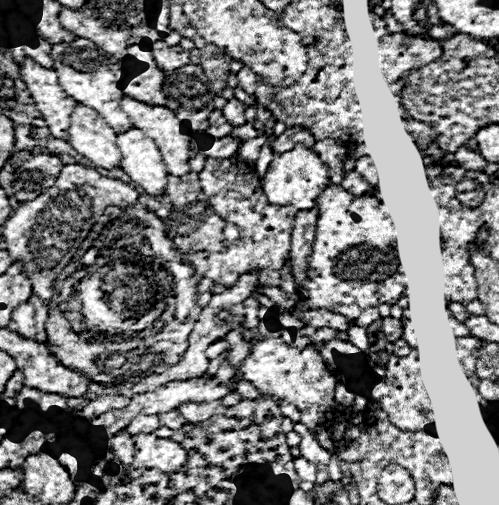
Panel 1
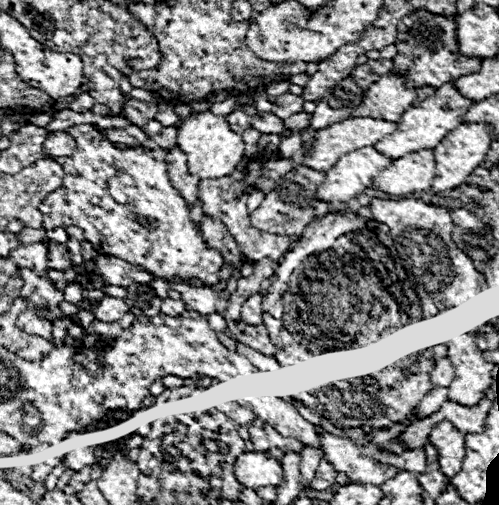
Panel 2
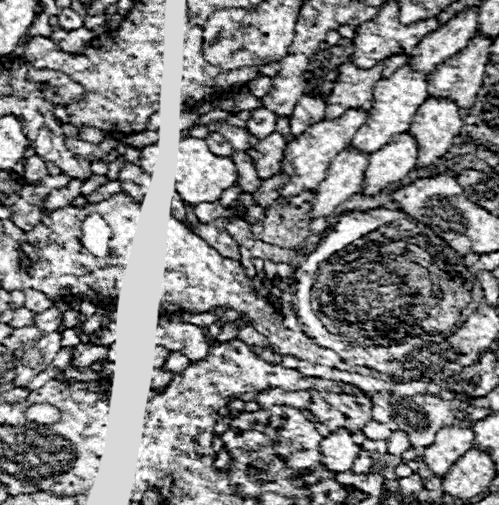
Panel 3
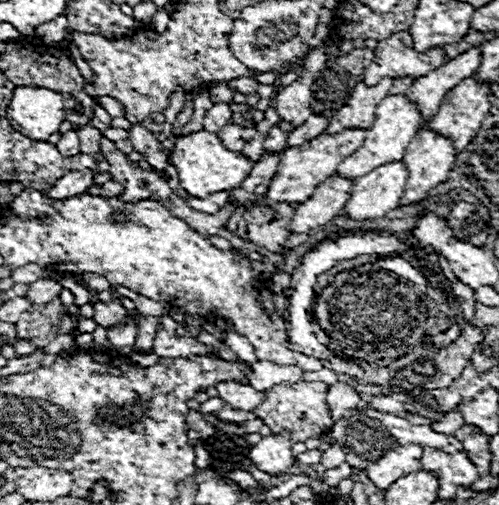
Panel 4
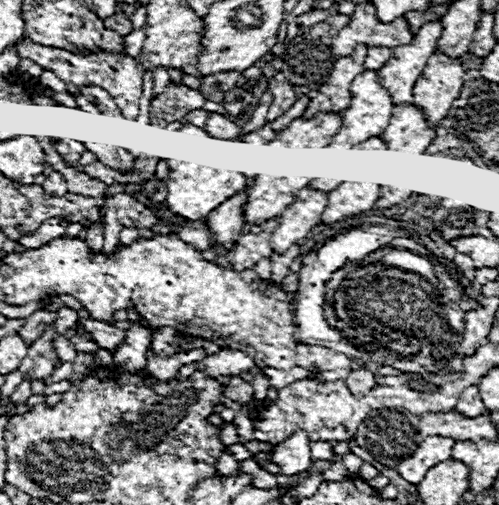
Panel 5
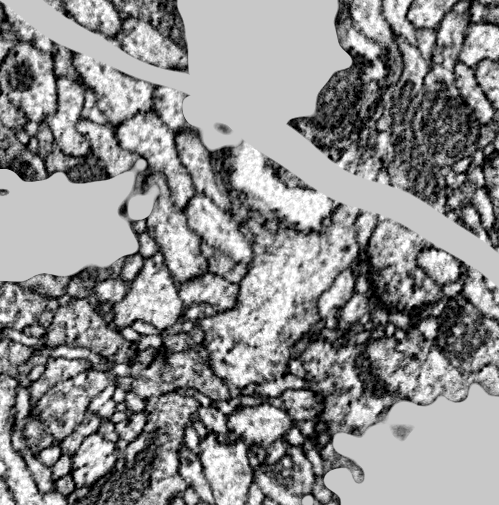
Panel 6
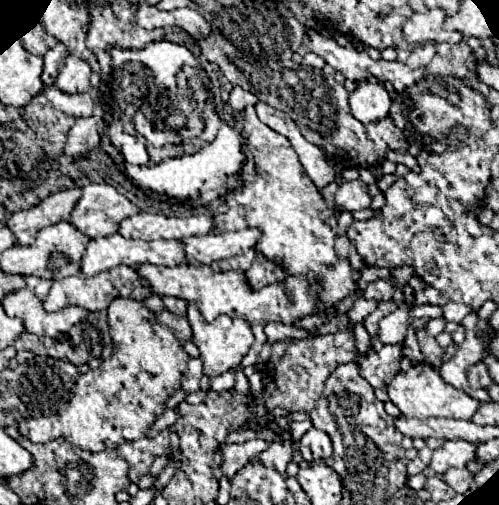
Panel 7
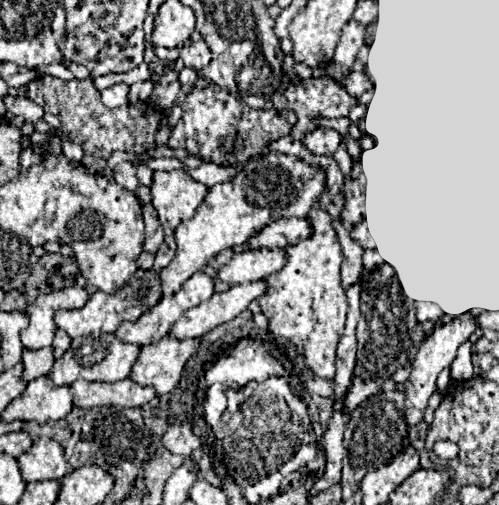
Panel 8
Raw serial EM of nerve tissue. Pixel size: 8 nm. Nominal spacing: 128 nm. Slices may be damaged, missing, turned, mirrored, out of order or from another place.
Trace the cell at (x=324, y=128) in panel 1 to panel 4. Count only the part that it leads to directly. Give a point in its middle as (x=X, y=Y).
(x=141, y=71)

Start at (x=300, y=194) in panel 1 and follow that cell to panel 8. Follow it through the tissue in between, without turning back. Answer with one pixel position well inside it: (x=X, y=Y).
(x=176, y=196)

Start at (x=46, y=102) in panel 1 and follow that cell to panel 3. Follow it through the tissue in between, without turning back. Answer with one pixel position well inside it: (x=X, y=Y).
(x=436, y=123)

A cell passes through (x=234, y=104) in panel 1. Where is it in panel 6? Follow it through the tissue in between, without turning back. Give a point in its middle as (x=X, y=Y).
(x=148, y=247)

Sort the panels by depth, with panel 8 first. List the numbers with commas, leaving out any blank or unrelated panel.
8, 7, 6, 5, 4, 3, 2, 1

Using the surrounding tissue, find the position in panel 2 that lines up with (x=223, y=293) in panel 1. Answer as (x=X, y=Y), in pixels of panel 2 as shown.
(x=246, y=279)

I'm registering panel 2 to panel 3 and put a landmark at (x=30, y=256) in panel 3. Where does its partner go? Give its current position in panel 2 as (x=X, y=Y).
(x=47, y=177)

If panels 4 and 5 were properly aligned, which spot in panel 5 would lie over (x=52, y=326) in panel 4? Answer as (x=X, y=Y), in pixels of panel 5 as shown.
(x=63, y=357)

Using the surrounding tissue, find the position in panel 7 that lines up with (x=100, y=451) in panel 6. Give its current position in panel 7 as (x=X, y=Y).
(x=323, y=481)

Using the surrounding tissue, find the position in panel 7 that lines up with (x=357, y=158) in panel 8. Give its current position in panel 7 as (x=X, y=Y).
(x=393, y=269)

